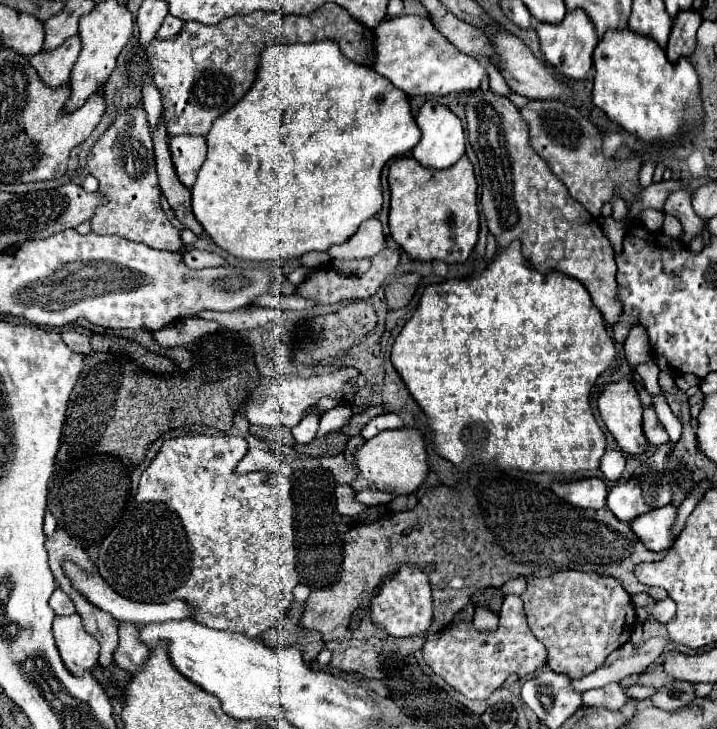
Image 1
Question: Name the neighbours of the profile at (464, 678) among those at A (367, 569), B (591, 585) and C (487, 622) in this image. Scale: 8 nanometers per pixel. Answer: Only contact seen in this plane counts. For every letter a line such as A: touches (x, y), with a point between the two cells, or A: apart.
A: touches (434, 632)
B: touches (531, 631)
C: touches (486, 631)

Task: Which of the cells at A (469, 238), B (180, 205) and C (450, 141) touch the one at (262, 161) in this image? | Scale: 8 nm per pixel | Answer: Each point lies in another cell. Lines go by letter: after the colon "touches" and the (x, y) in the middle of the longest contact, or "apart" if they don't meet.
A: touches (399, 157)
B: touches (194, 215)
C: touches (421, 134)

